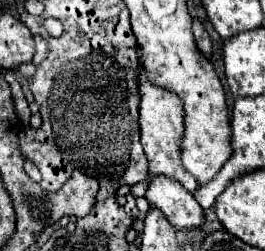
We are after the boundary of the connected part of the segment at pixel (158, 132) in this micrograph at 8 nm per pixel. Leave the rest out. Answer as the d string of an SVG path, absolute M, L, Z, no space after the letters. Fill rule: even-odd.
M143 72L139 76L139 92L141 92L141 104L139 104L141 144L149 160L149 174L171 176L179 180L189 192L193 192L199 184L181 164L181 144L183 144L183 132L185 132L185 112L183 112L181 100L173 92L153 86Z

